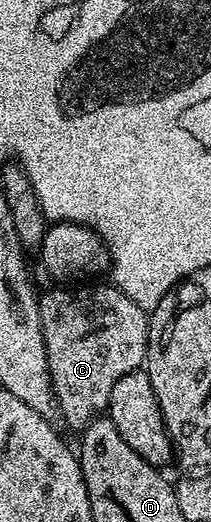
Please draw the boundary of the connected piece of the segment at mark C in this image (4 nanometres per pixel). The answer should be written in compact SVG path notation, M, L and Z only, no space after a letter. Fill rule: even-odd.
M92 282L89 288L80 288L84 286L56 286L60 288L52 288L48 293L40 296L40 321L42 322L42 334L46 342L46 354L48 355L48 369L50 370L50 378L54 386L54 394L56 395L56 406L58 409L59 419L65 420L70 427L76 430L82 430L88 423L95 420L101 415L110 404L110 390L114 390L118 378L122 378L126 374L137 371L147 361L148 358L148 321L149 313L142 306L138 306L138 302L130 302L130 298L126 298L126 294L122 294L122 290L118 290L111 283L96 284L100 282Z

